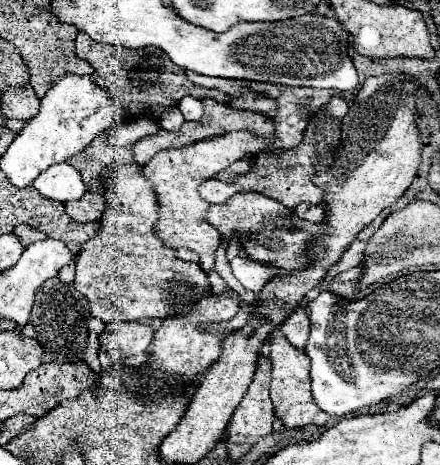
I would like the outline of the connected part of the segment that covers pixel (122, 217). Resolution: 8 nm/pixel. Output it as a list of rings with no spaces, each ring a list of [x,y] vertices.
[[[115,164],[115,170],[111,166],[113,174],[109,174],[109,188],[105,192],[107,198],[107,210],[101,216],[99,224],[101,228],[93,238],[83,242],[75,266],[77,266],[77,276],[75,276],[75,288],[87,296],[91,304],[91,316],[99,318],[103,322],[119,322],[119,320],[155,320],[155,318],[167,318],[175,316],[181,318],[181,314],[189,314],[193,306],[205,296],[211,294],[211,284],[207,280],[207,274],[199,268],[199,264],[193,262],[183,262],[175,256],[173,248],[167,248],[161,244],[161,240],[153,232],[153,222],[157,220],[159,212],[159,202],[157,194],[153,190],[153,182],[147,182],[143,176],[143,168],[139,164]]]

